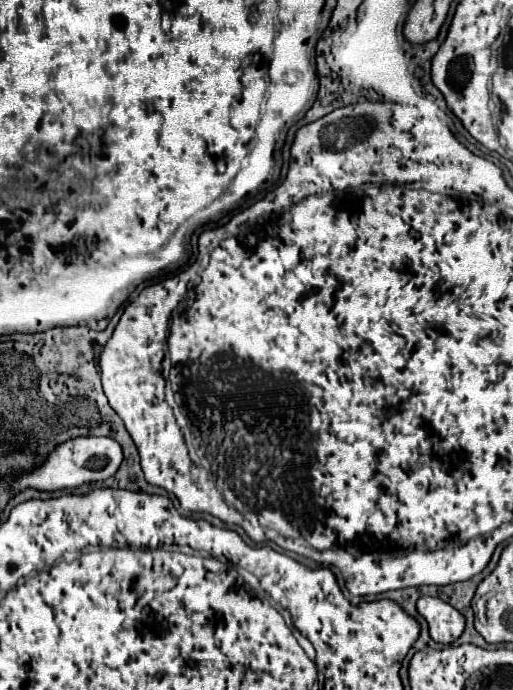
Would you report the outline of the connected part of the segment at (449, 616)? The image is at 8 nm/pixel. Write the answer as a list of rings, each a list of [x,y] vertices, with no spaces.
[[[421,597],[417,601],[417,611],[427,619],[429,633],[435,643],[451,645],[465,631],[465,617],[437,597]]]

